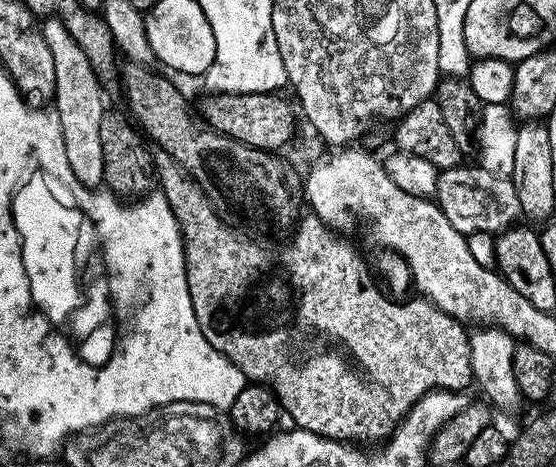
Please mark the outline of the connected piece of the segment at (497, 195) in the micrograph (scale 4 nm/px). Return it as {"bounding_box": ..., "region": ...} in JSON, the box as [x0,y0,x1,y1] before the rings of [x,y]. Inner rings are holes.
{"bounding_box":[434,163,522,235],"region":[[[469,163],[457,165],[455,169],[443,169],[438,174],[434,197],[436,203],[448,215],[448,223],[464,235],[489,233],[497,235],[515,224],[522,217],[520,199],[516,195],[513,180],[508,177],[488,175],[480,167]]]}

